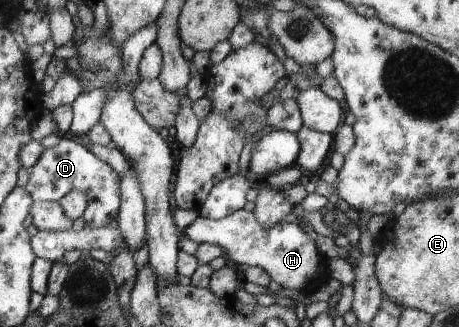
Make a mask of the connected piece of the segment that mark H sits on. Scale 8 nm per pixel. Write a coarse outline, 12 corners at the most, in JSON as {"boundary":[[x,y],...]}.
{"boundary":[[242,208],[184,230],[274,286],[311,293],[331,279],[316,241],[286,218],[264,229]]}

